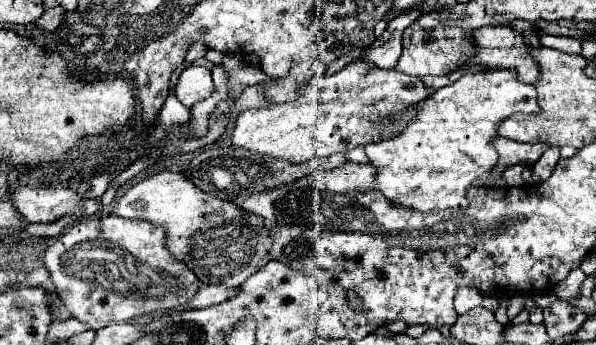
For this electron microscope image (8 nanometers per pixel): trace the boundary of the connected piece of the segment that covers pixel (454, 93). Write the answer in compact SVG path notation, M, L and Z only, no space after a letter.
M510 71L466 73L452 85L416 105L416 119L398 137L368 143L366 155L376 169L376 189L394 205L418 213L438 213L466 203L466 189L496 163L492 139L502 119L514 113L538 113L534 85L520 83Z

